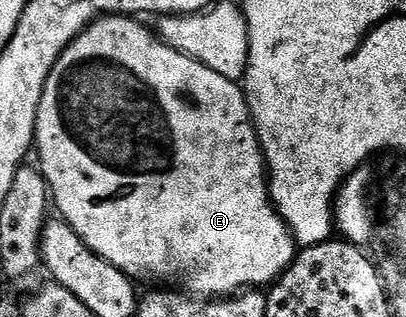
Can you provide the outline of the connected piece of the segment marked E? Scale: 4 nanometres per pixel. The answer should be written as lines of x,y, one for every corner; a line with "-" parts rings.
101,16
97,18
92,25
86,27
85,30
61,52
60,58
54,64
54,68
46,80
46,88
42,92
42,104
38,104
36,144
34,150
37,155
40,153
38,169
40,173
43,174
45,180
48,181
51,201
54,203
55,209
56,206
60,209
59,217
67,222
69,226
72,226
74,232
78,232
78,236
81,240
83,240
99,258
106,260
110,264
114,264
114,268
118,268
133,280
149,278
150,281
156,282
152,284
167,284
169,287
179,288
181,291
187,292
193,296
199,296
209,300
219,300
221,298
235,296
241,292
247,291
249,288
271,287
276,279
288,269
288,266
291,265
296,258
298,247
295,238
292,236
292,229
280,218
279,211
277,211
272,204
272,194
268,190
268,167
264,164
264,150
260,146
260,138
256,134
256,126
252,123
252,113
248,107
247,100
244,98
243,89
241,89
237,83
226,80
226,76
218,76
218,72
214,72
214,68
206,68
206,64
202,64
198,60
194,60
190,56
186,56
182,52
170,48
161,38
153,33
153,31
151,34
140,22
143,21
137,20
132,16

